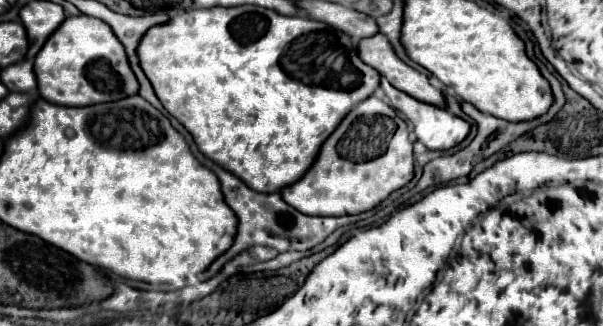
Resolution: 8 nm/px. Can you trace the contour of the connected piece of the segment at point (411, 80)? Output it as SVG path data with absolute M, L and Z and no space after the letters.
M376 34L376 36L362 40L358 46L358 52L360 52L360 58L366 64L374 66L380 72L380 76L388 78L394 88L398 88L426 104L434 104L440 108L446 106L442 92L430 84L426 74L422 74L422 72L414 70L412 66L408 66L406 62L402 62L396 56L392 44L388 42L388 38L384 34Z

